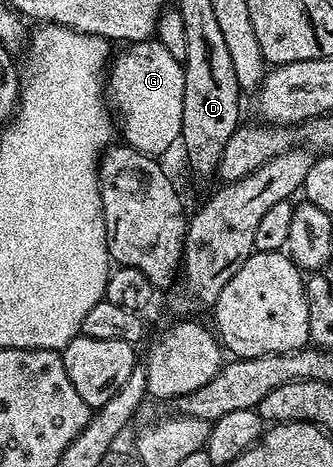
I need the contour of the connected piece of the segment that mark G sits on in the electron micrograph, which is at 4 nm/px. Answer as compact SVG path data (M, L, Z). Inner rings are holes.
M156 38L141 40L138 44L130 44L122 49L117 57L112 57L107 68L107 100L112 111L119 117L120 127L121 124L125 127L124 139L129 147L144 152L147 156L156 157L157 152L167 151L181 139L185 70L182 61L177 60L175 54L168 52L167 46L163 46Z

